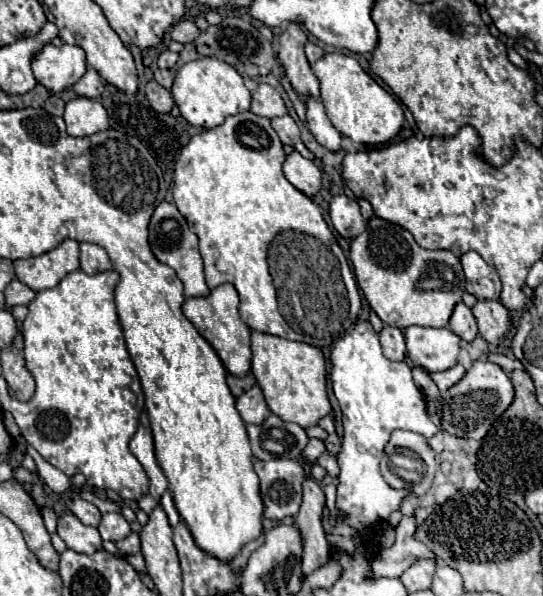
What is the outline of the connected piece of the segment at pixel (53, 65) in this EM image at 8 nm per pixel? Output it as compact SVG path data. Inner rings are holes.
M46 43L38 55L34 55L32 71L36 81L48 91L58 93L70 89L86 73L84 51L76 45Z

